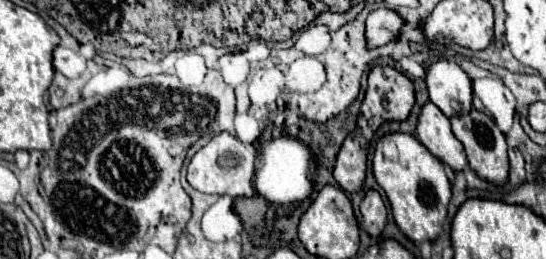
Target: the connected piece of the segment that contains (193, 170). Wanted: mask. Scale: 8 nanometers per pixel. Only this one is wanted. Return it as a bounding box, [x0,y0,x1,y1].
[188,132,256,198]

